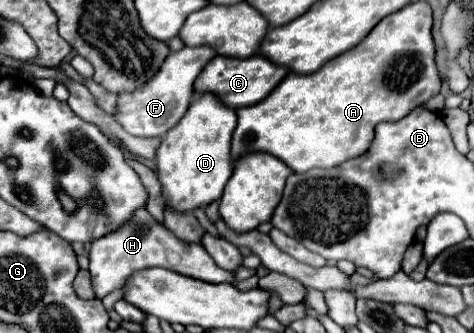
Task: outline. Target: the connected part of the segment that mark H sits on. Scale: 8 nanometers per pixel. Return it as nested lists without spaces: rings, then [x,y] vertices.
[[[138,208],[112,234],[106,234],[94,240],[88,258],[90,258],[88,270],[92,274],[92,286],[94,286],[96,298],[104,298],[112,290],[122,288],[134,272],[154,268],[154,266],[160,266],[160,268],[166,268],[166,270],[172,270],[172,272],[178,272],[178,274],[184,274],[196,280],[204,280],[204,282],[216,282],[216,284],[232,282],[232,272],[220,270],[216,262],[210,258],[210,254],[206,254],[202,244],[184,242],[176,238],[166,226],[156,222],[146,208]]]

